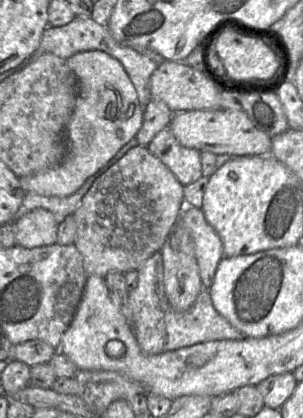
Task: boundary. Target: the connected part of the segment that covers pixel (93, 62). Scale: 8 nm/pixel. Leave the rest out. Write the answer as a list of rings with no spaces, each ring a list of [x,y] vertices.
[[[101,50],[78,52],[66,59],[77,79],[78,91],[74,109],[63,131],[66,154],[61,163],[46,171],[19,177],[26,193],[46,197],[65,197],[105,166],[117,152],[139,132],[144,107],[122,64]]]

